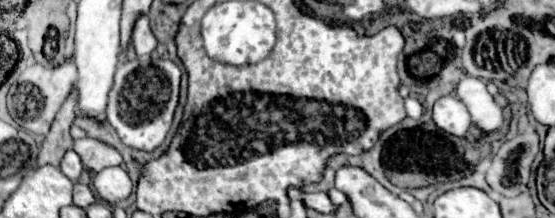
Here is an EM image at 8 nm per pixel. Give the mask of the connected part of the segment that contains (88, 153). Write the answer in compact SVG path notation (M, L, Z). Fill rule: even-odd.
M82 138L74 142L74 150L80 154L84 166L92 172L100 172L106 166L120 166L122 164L122 156L120 152L96 138Z

